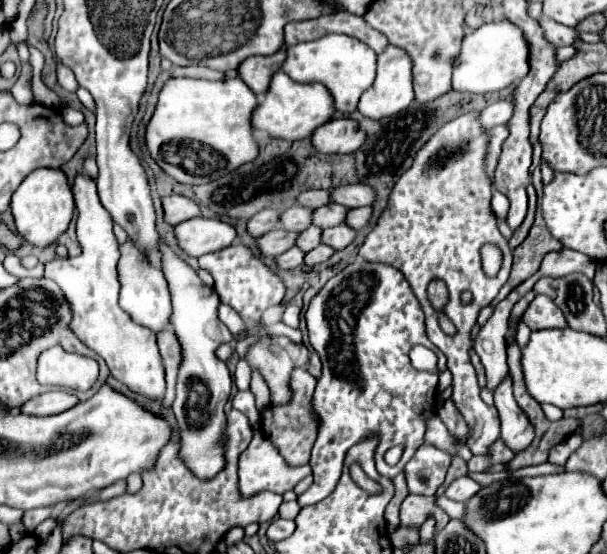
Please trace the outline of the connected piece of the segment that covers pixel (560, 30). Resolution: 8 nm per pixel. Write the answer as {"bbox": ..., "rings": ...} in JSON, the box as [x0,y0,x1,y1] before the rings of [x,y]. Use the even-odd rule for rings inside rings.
{"bbox":[540,16,576,48],"rings":[[[542,16],[540,20],[540,26],[544,28],[544,38],[552,44],[556,44],[556,48],[560,46],[570,46],[574,40],[576,40],[576,30],[574,28],[568,28],[564,24],[556,24],[554,20],[548,20],[546,16]]]}

